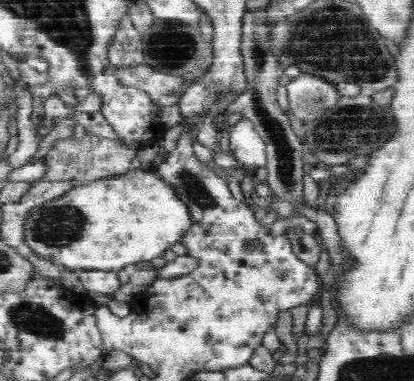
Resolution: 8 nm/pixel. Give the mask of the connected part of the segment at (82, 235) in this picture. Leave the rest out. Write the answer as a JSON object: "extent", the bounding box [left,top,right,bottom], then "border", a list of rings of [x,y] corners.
{"extent":[25,168,190,271],"border":[[[153,168],[129,170],[124,174],[91,181],[87,185],[73,186],[59,199],[47,201],[31,209],[25,219],[25,250],[31,249],[43,259],[65,266],[69,270],[118,271],[134,268],[139,261],[151,261],[181,242],[190,227],[189,208]]]}

